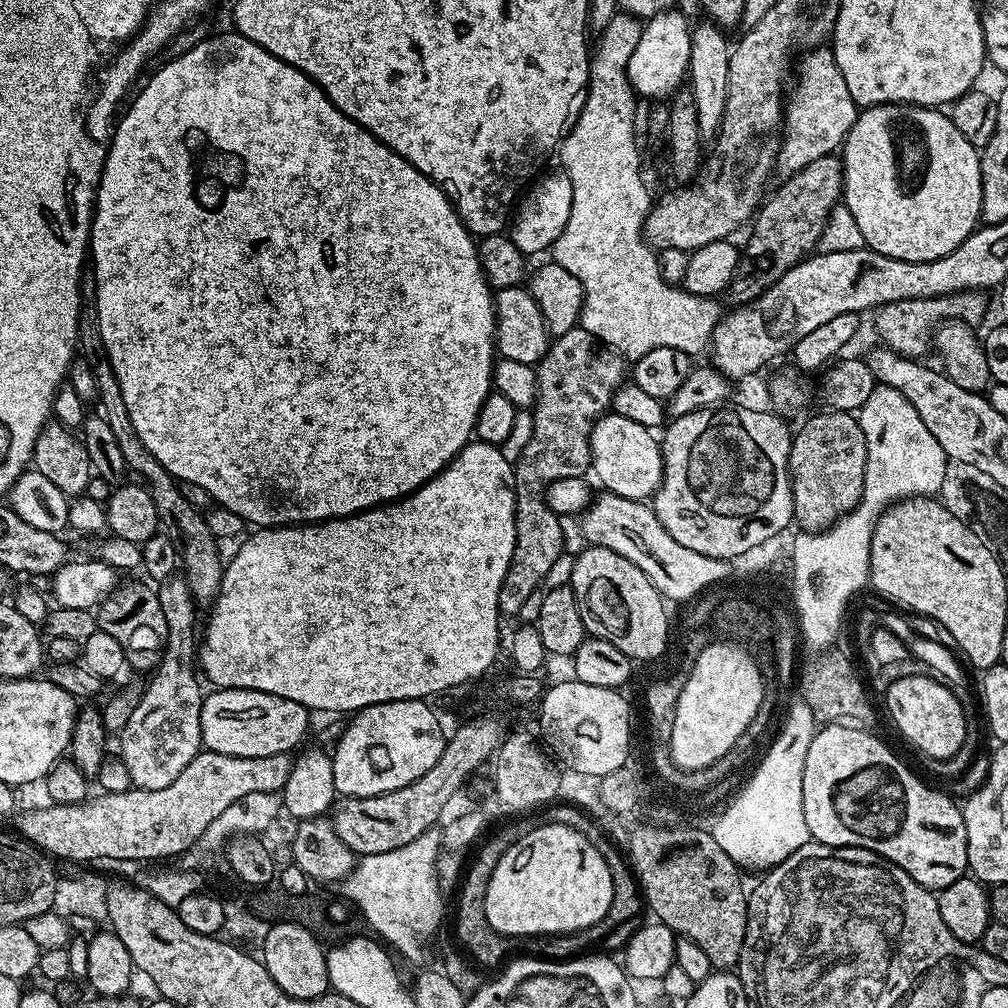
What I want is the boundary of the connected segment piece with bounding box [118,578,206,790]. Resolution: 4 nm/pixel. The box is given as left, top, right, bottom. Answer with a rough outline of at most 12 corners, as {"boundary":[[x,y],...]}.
{"boundary":[[159,585],[168,645],[118,755],[137,788],[170,786],[202,750],[198,605]]}

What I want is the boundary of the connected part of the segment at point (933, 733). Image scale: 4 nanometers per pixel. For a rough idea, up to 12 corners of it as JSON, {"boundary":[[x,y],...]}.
{"boundary":[[932,674],[882,693],[896,728],[944,760],[967,738],[957,693]]}

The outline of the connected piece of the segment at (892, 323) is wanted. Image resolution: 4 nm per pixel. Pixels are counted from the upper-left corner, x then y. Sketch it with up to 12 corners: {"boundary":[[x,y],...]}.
{"boundary":[[980,290],[884,304],[879,339],[906,357],[930,352],[934,329],[957,319],[976,326]]}

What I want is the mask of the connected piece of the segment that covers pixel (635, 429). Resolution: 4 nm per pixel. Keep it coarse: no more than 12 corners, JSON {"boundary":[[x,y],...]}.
{"boundary":[[617,412],[590,434],[603,491],[641,502],[663,480],[653,429]]}

